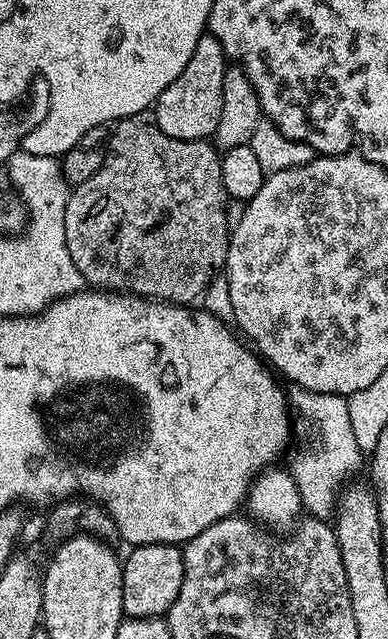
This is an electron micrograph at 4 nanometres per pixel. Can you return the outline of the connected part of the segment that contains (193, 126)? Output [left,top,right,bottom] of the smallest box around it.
[152,31,228,141]

